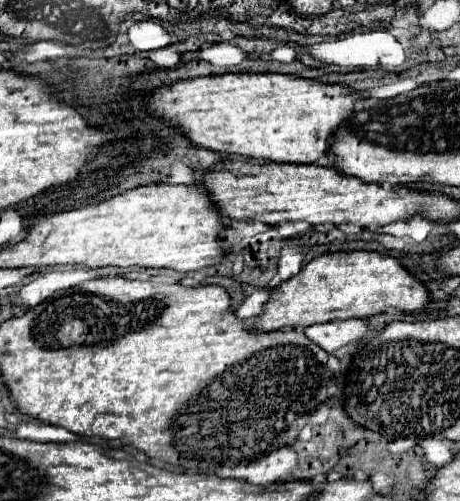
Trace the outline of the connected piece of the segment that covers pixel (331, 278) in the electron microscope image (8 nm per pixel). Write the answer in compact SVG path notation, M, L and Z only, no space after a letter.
M371 250L333 252L333 254L321 254L319 258L305 264L297 276L275 286L265 306L265 312L255 320L253 328L269 332L269 330L311 326L311 324L347 320L347 318L369 318L369 316L385 312L387 308L397 308L401 312L423 312L427 306L429 306L427 286L417 276L407 272L407 268L397 258L379 254L379 252L371 252Z

